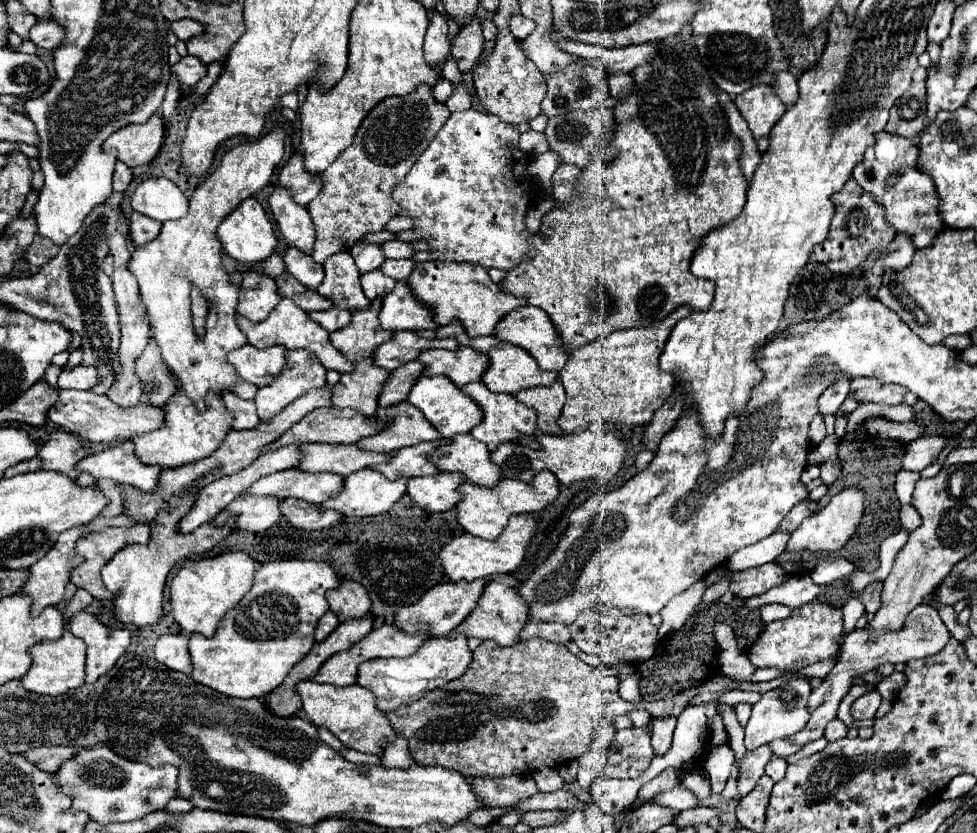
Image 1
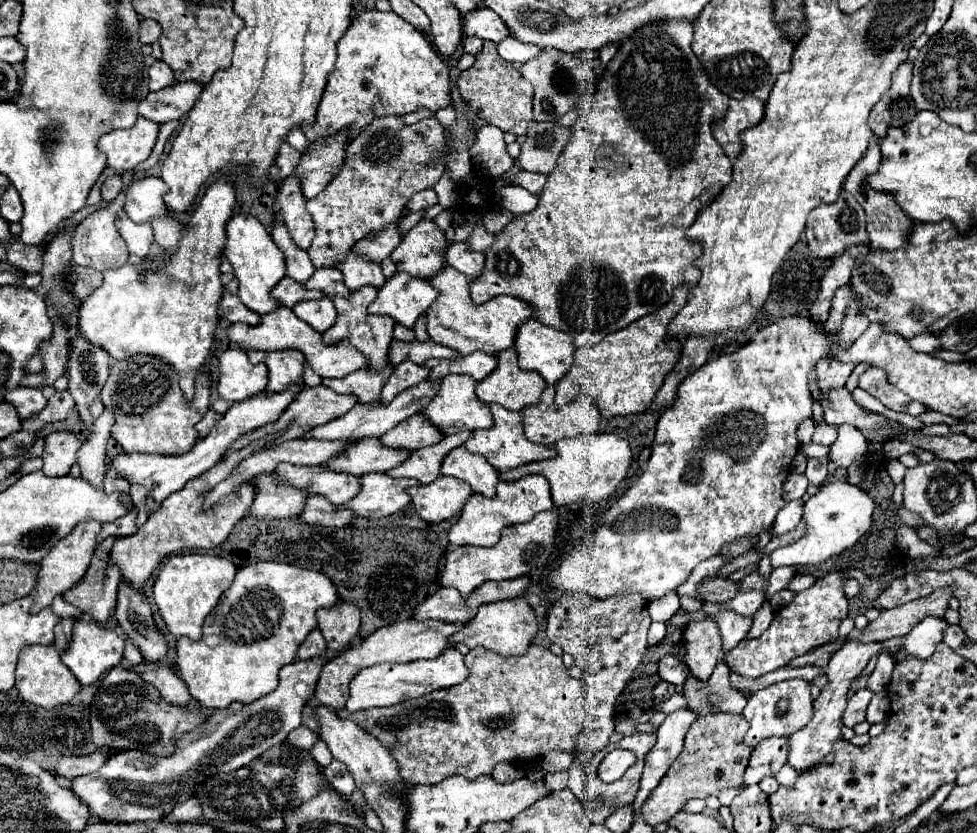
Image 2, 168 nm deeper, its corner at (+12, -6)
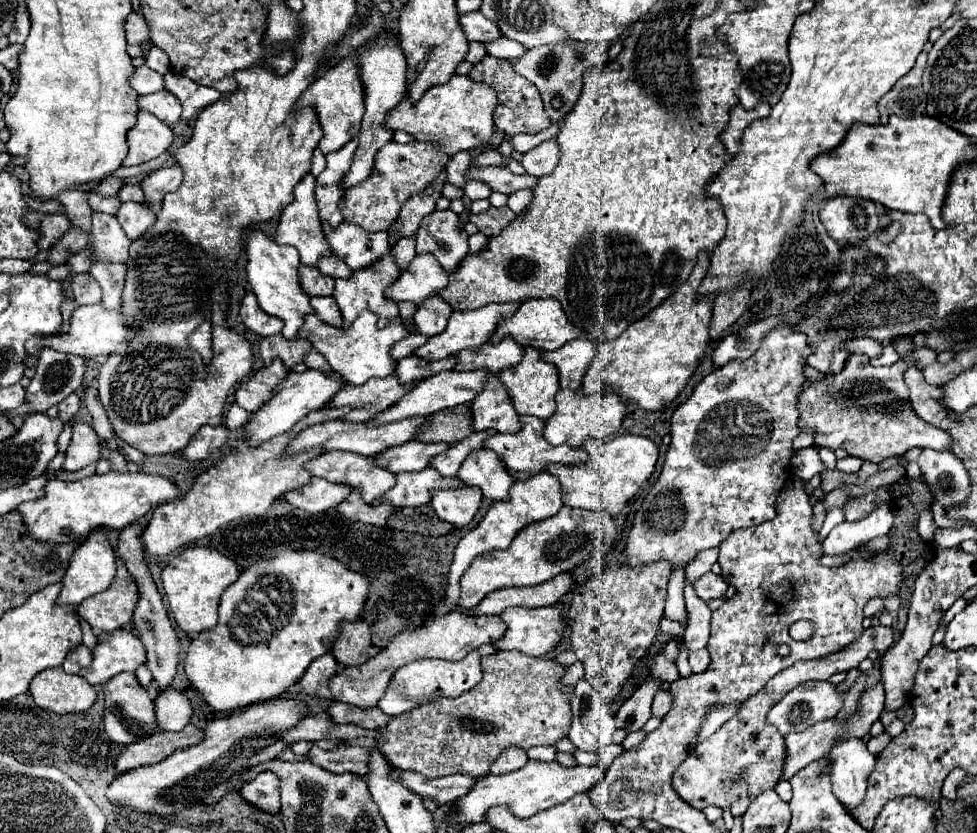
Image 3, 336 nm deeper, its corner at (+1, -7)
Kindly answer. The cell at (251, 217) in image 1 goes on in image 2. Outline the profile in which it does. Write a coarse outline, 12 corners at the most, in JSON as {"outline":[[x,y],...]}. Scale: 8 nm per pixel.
{"outline":[[256,217],[228,221],[224,255],[258,315],[280,303],[284,253]]}

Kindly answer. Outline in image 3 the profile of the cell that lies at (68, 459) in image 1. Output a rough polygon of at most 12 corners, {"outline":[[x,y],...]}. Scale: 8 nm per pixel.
{"outline":[[73,424],[63,470],[77,472],[99,460],[89,424]]}

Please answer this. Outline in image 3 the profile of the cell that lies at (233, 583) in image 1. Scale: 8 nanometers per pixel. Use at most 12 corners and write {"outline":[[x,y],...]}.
{"outline":[[185,548],[161,572],[189,636],[217,624],[241,570],[211,548]]}

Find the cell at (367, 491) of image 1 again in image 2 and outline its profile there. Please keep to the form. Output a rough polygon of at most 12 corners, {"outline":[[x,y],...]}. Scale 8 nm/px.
{"outline":[[362,475],[362,491],[346,507],[358,517],[388,517],[410,503],[416,479]]}

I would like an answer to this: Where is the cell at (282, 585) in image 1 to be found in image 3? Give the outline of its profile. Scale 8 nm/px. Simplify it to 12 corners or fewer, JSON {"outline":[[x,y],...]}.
{"outline":[[285,550],[243,570],[185,674],[217,712],[283,694],[369,580]]}

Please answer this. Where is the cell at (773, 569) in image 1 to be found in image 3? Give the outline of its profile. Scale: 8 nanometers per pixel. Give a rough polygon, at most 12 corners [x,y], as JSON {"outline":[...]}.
{"outline":[[713,572],[693,584],[701,600],[725,596],[729,584]]}

